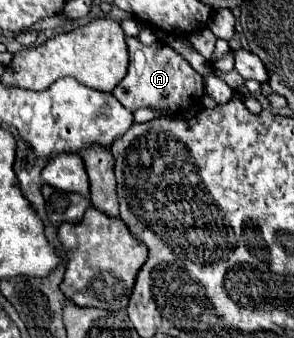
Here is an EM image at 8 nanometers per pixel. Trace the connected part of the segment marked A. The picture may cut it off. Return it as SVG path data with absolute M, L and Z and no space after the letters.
M127 38L129 46L129 70L127 76L115 86L113 94L125 108L155 108L161 112L183 112L201 100L205 94L203 76L191 68L191 64L177 54L169 44L155 42L151 46L141 44L139 38Z

